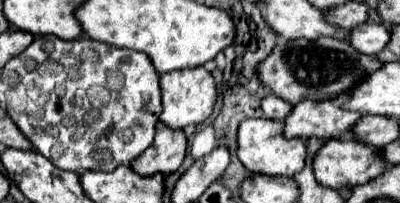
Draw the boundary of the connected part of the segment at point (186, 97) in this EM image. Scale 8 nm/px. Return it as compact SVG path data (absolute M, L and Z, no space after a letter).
M204 67L166 73L160 77L160 89L162 89L160 121L172 129L184 129L186 125L204 123L216 107L216 97L218 97L216 83L214 83L214 77L210 75L210 71L206 71Z

